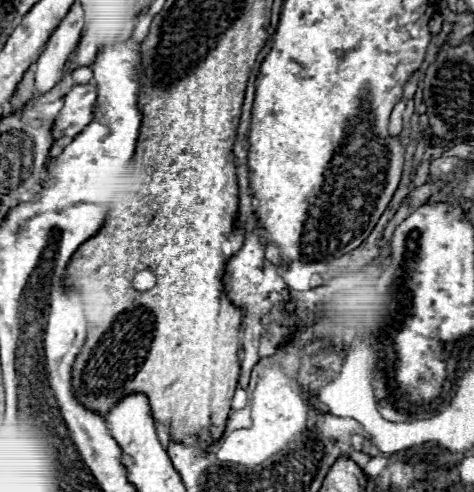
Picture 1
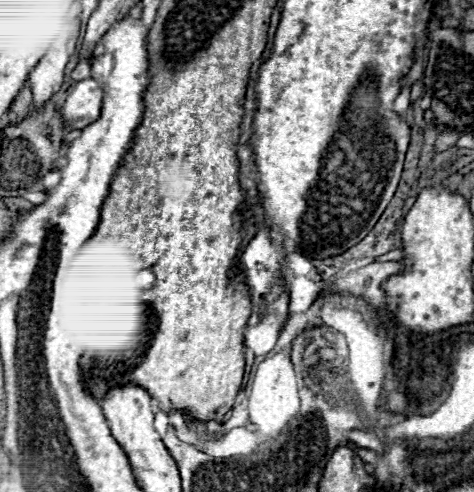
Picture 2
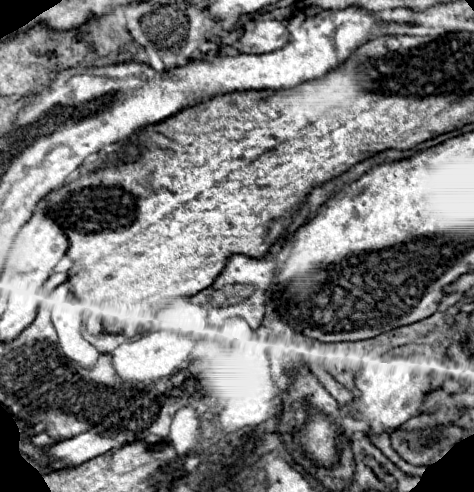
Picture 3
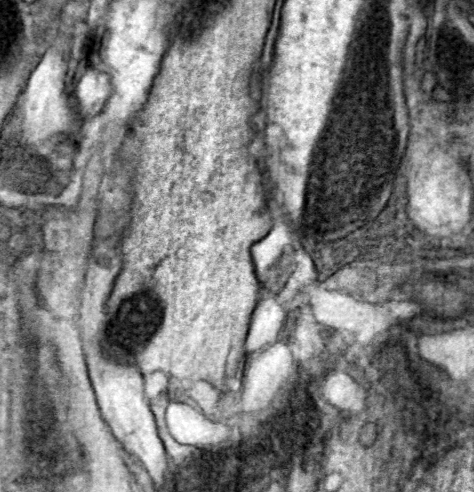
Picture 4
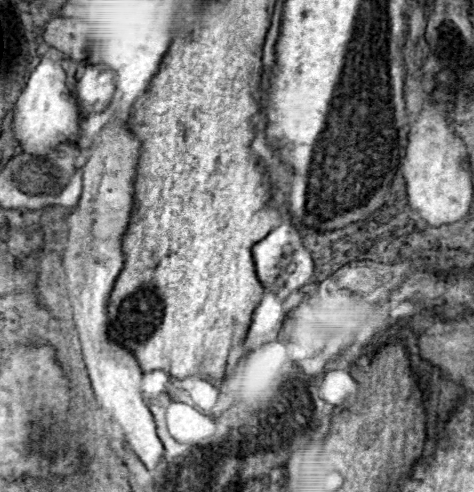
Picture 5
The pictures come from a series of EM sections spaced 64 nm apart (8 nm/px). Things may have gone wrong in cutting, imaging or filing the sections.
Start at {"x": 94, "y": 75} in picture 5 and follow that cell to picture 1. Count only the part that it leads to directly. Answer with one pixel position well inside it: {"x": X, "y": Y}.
{"x": 78, "y": 113}

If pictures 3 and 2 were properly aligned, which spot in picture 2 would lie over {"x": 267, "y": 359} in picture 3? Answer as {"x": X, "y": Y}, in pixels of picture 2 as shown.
{"x": 342, "y": 294}

